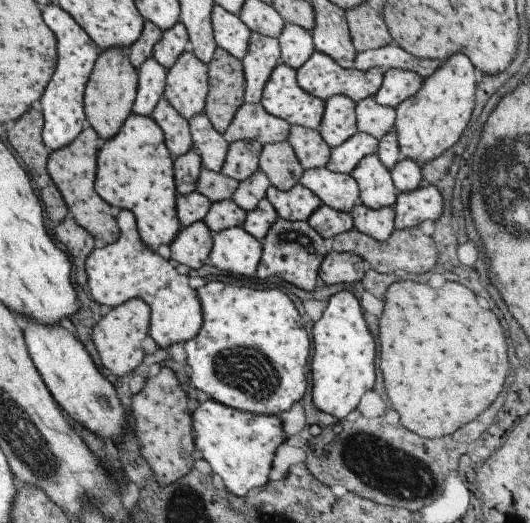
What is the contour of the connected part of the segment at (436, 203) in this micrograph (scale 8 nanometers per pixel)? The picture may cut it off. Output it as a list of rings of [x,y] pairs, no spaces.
[[[420,185],[409,192],[400,192],[394,203],[395,229],[410,229],[422,221],[436,221],[442,215],[444,201],[435,185]]]

